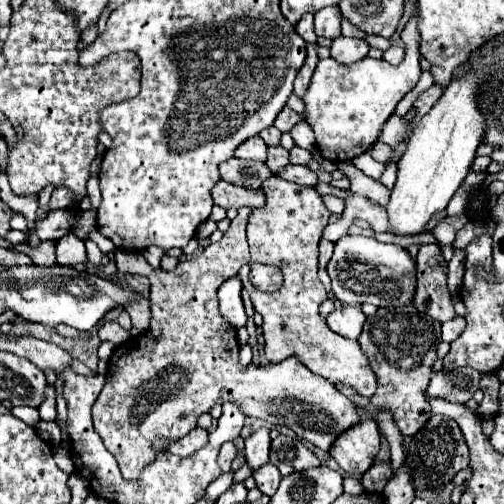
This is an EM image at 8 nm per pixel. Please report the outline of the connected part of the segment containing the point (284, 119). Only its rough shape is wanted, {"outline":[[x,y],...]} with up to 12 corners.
{"outline":[[284,107],[274,127],[282,133],[288,131],[300,121],[290,107]]}

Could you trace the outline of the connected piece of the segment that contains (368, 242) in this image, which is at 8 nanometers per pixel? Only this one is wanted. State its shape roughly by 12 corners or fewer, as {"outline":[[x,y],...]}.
{"outline":[[366,235],[336,241],[326,269],[346,305],[402,307],[416,263]]}

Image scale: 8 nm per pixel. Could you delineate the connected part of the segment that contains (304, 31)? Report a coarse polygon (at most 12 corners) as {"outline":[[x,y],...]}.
{"outline":[[306,13],[296,31],[306,43],[316,43],[314,15]]}

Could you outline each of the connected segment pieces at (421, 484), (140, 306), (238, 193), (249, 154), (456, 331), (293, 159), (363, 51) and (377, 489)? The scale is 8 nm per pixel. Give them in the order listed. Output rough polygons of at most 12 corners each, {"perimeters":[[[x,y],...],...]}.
{"perimeters":[[[432,415],[406,447],[414,489],[468,467],[460,427]],[[140,299],[126,307],[132,317],[130,335],[150,329],[150,301]],[[218,181],[212,199],[218,207],[264,207],[262,189]],[[250,137],[242,143],[234,157],[266,161],[268,145]],[[464,317],[442,323],[442,341],[452,343],[464,331]],[[295,146],[290,151],[290,163],[308,165],[312,155],[308,149]],[[336,37],[330,53],[338,63],[354,63],[370,45],[356,37]],[[390,461],[374,463],[362,485],[368,493],[382,493],[392,477]]]}

